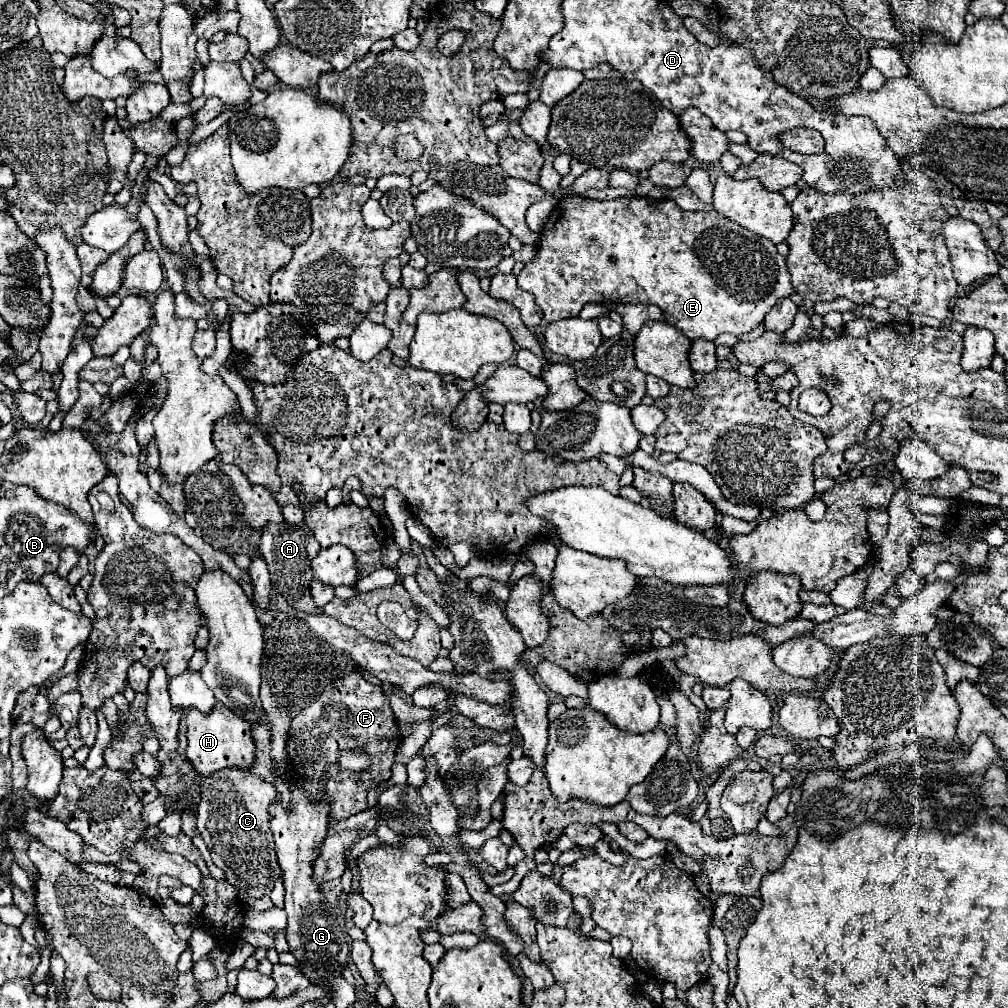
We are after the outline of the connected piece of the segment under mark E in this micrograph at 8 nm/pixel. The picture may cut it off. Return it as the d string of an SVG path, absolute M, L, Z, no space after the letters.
M628 196L616 200L564 198L540 232L540 248L532 262L518 274L518 288L536 296L536 304L544 312L546 322L558 322L578 316L586 302L608 304L656 304L662 308L668 324L680 328L686 338L714 340L722 332L746 334L756 328L766 312L794 290L786 270L786 258L776 252L776 246L732 220L712 212L684 212L670 198L650 200L648 196Z

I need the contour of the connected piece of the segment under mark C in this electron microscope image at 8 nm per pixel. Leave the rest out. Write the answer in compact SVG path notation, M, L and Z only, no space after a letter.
M222 768L212 776L206 776L200 786L202 798L196 810L198 830L212 852L214 864L226 872L232 886L244 888L250 898L268 896L280 876L268 812L268 806L276 800L278 792L260 776L240 768Z

